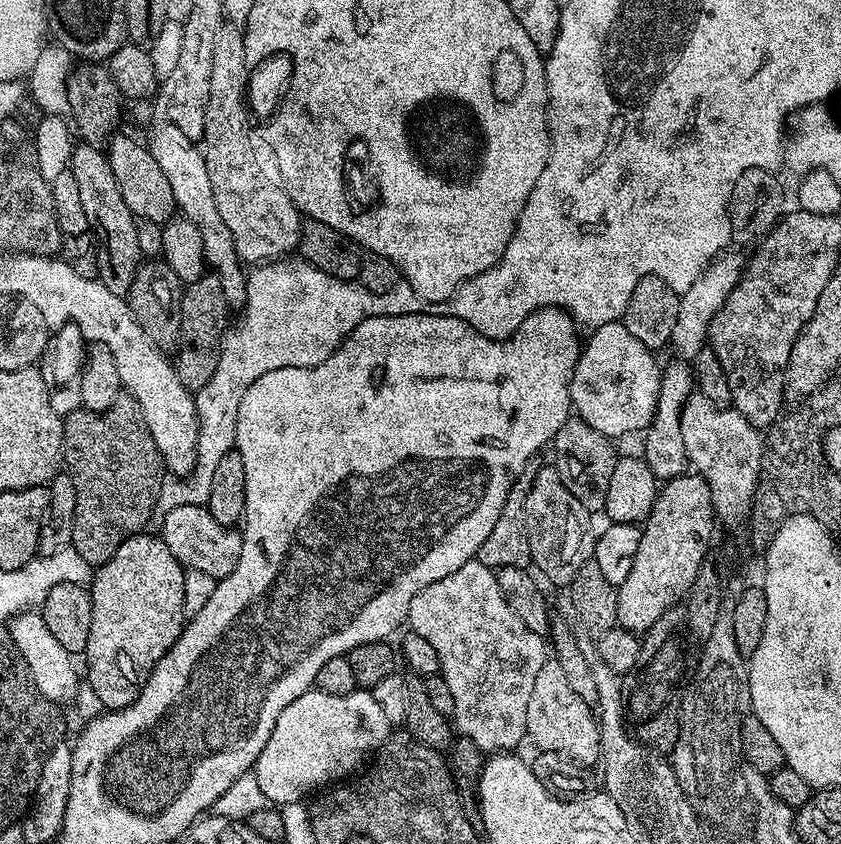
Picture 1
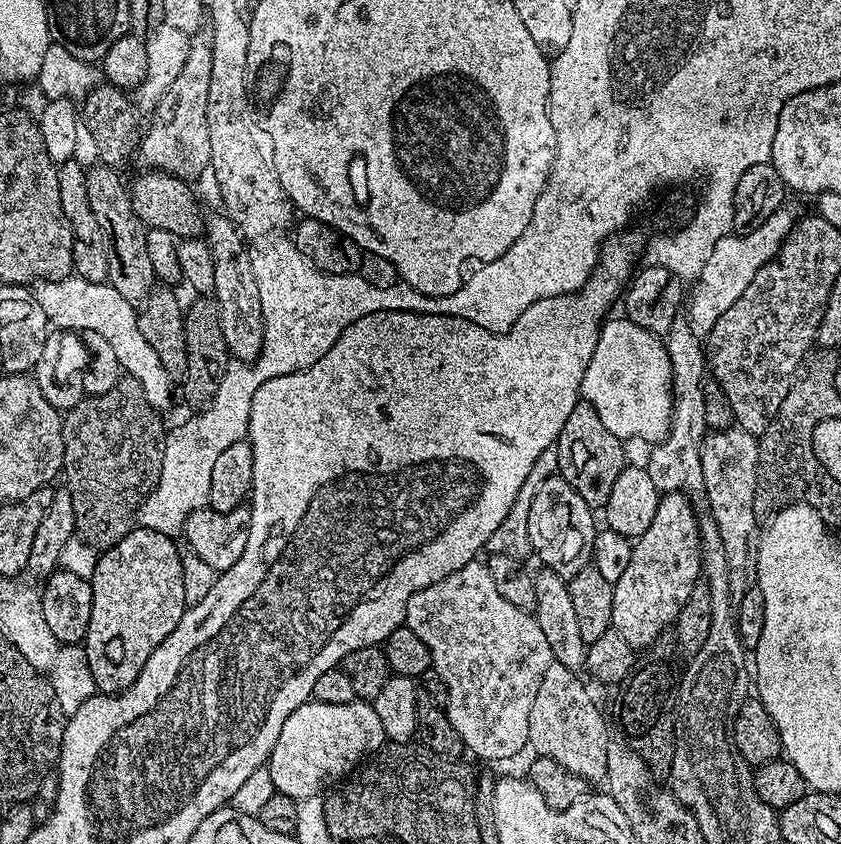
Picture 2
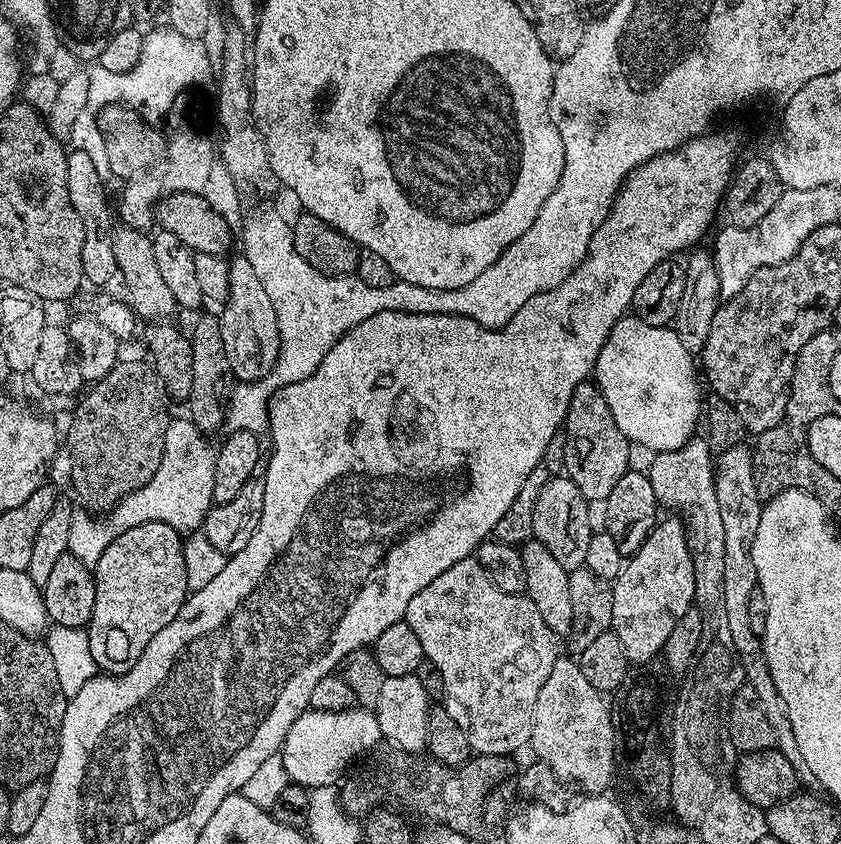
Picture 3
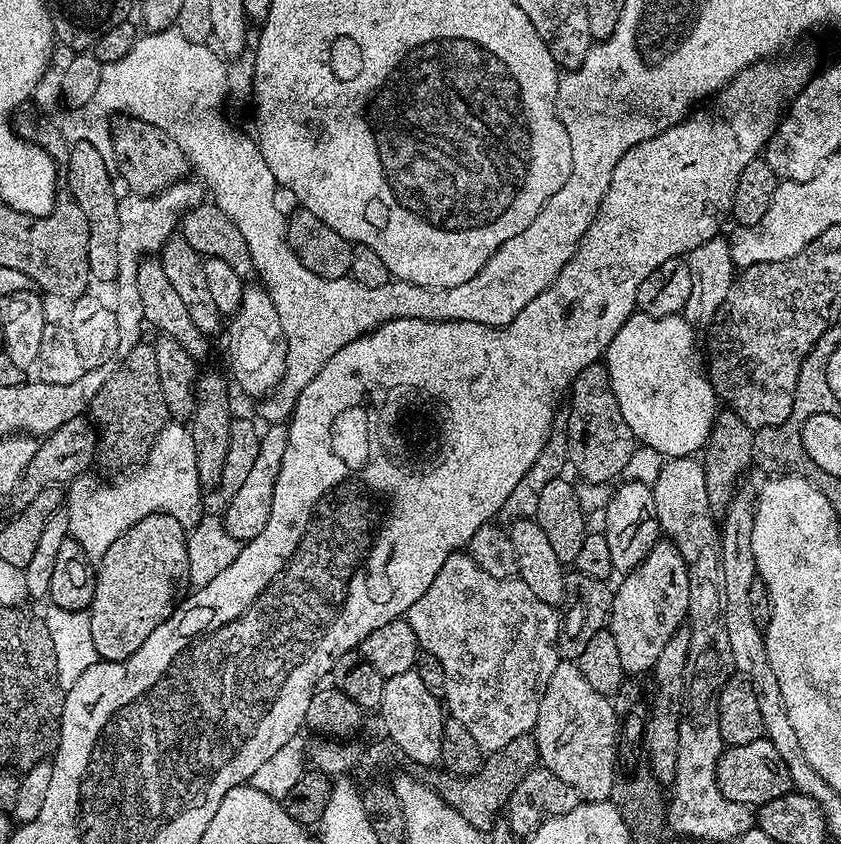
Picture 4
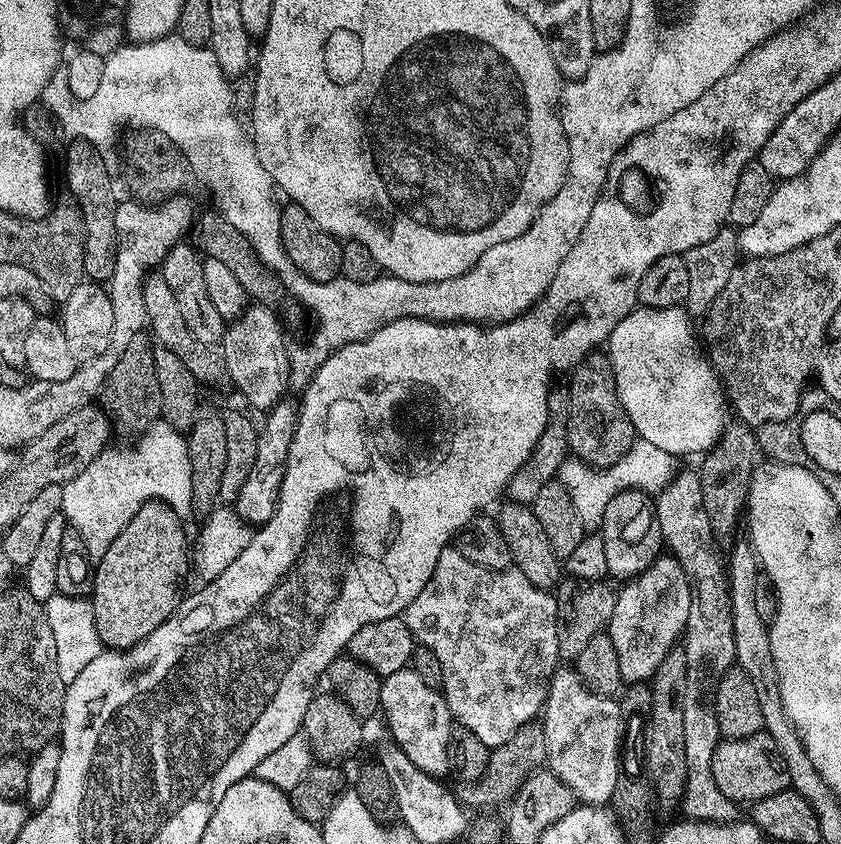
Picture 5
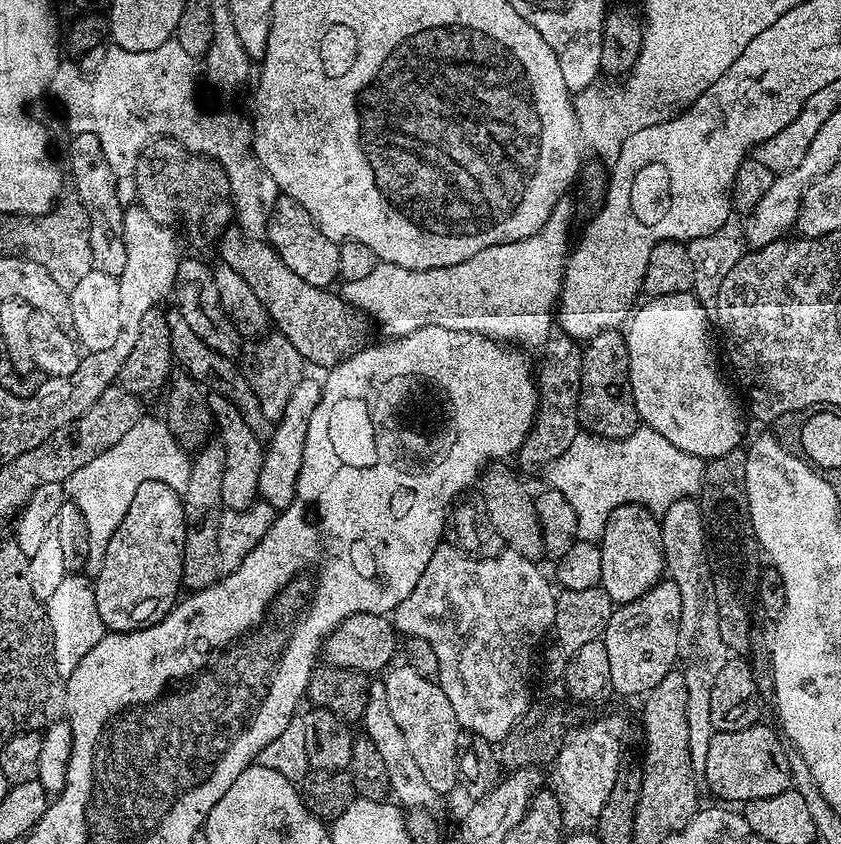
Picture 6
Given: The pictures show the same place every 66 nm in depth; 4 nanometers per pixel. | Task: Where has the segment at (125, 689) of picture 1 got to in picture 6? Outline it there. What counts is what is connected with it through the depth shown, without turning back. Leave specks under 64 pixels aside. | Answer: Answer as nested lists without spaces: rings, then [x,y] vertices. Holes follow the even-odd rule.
[[[144,482],[134,494],[134,502],[130,502],[130,510],[126,510],[126,518],[120,523],[120,529],[110,538],[104,565],[94,578],[98,612],[108,632],[136,632],[139,628],[159,624],[176,607],[181,595],[180,588],[185,583],[183,556],[186,536],[187,523],[181,493],[164,482]]]

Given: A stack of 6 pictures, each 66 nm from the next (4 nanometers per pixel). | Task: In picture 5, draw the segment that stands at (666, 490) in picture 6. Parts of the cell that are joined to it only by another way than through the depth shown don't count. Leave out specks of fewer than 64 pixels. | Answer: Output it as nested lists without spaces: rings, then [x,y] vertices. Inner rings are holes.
[[[637,439],[622,459],[607,465],[603,470],[597,470],[593,465],[579,458],[565,460],[564,465],[560,467],[558,480],[566,486],[570,494],[570,502],[574,502],[574,510],[578,510],[578,518],[582,518],[582,526],[585,530],[596,530],[604,522],[606,506],[610,506],[610,498],[614,498],[619,492],[633,490],[659,494],[673,482],[672,471],[675,470],[676,464],[677,461],[666,450],[658,450],[658,446]]]

